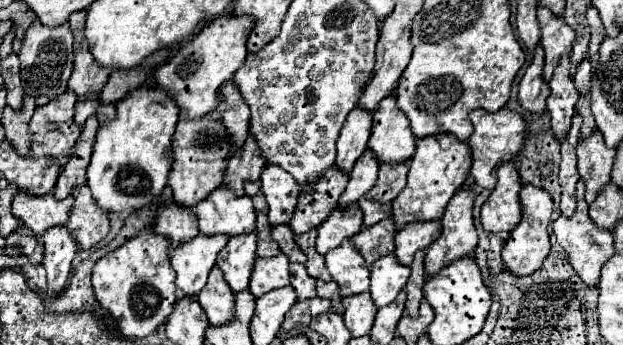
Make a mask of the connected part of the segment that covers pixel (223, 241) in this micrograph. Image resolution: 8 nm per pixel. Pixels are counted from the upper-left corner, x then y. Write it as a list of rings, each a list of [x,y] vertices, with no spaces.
[[[199,233],[191,241],[185,241],[171,251],[171,265],[177,273],[175,283],[185,295],[197,295],[205,287],[217,253],[227,245],[227,241],[227,235]]]

